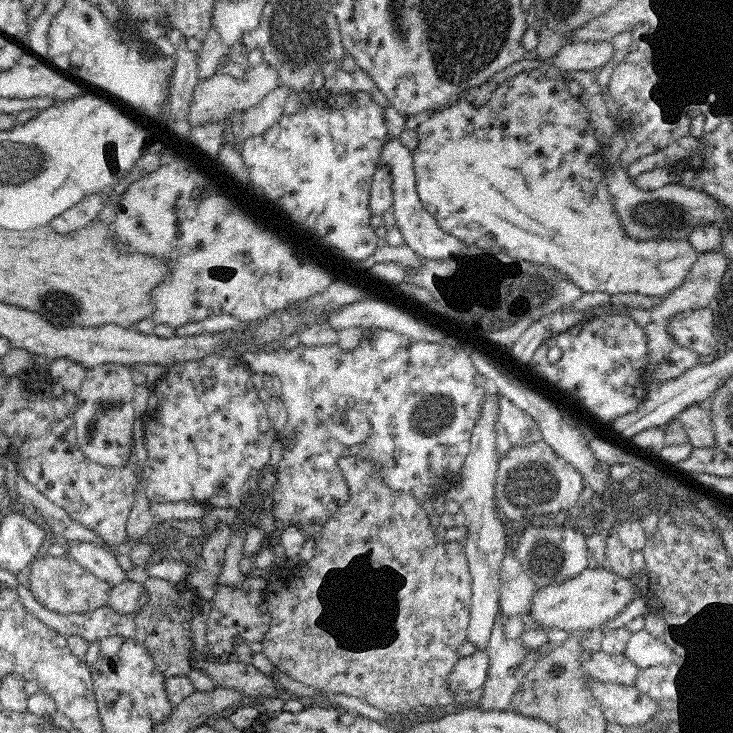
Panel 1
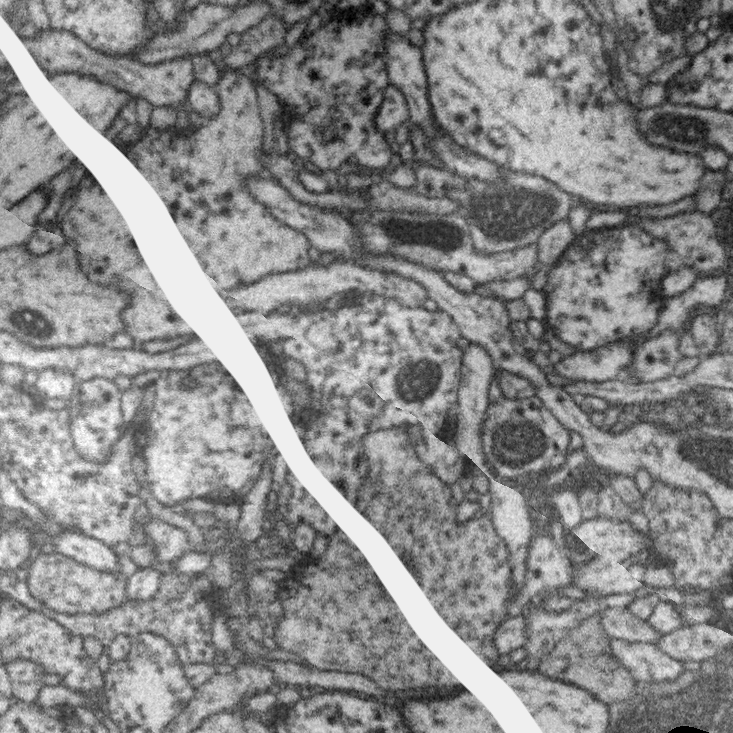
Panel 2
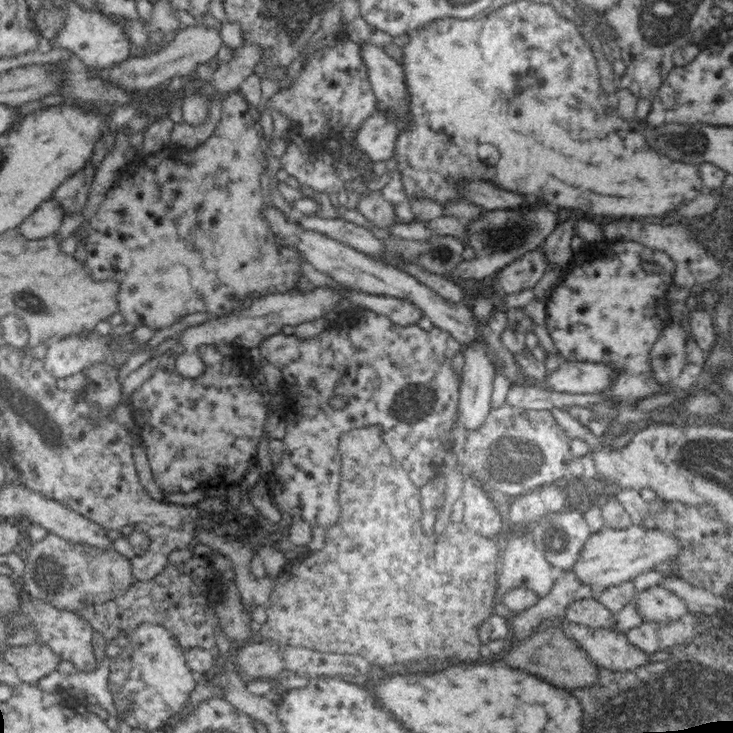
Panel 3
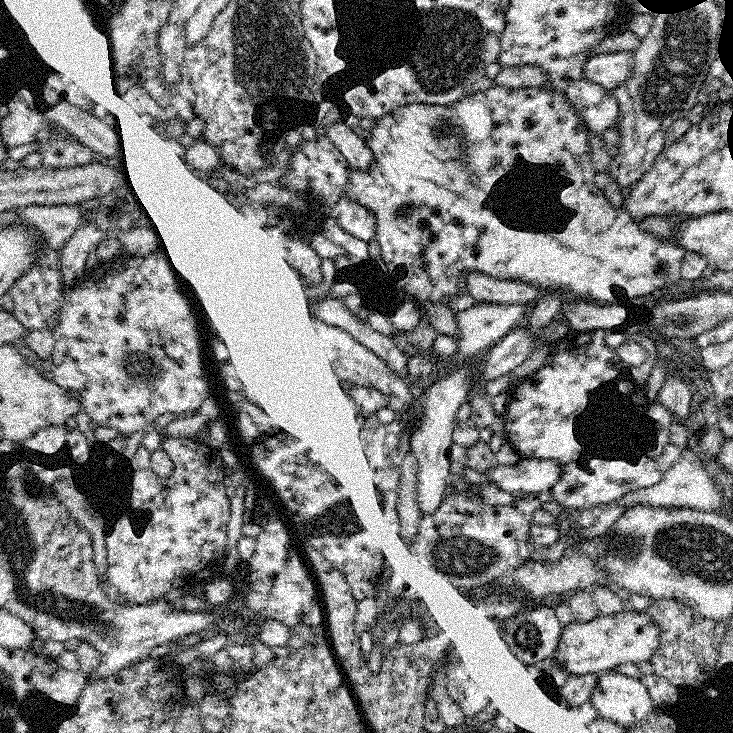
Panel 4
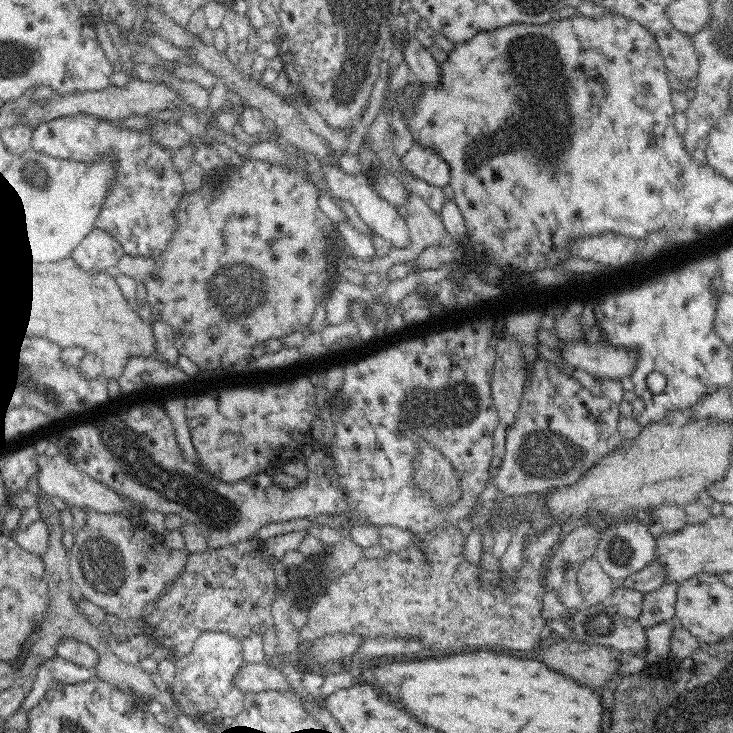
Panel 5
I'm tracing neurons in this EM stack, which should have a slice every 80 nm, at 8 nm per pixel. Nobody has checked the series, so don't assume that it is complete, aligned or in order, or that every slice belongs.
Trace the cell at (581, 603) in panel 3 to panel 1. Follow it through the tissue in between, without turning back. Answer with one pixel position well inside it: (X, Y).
(607, 668)

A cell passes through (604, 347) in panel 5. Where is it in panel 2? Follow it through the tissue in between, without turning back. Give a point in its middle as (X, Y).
(603, 364)

